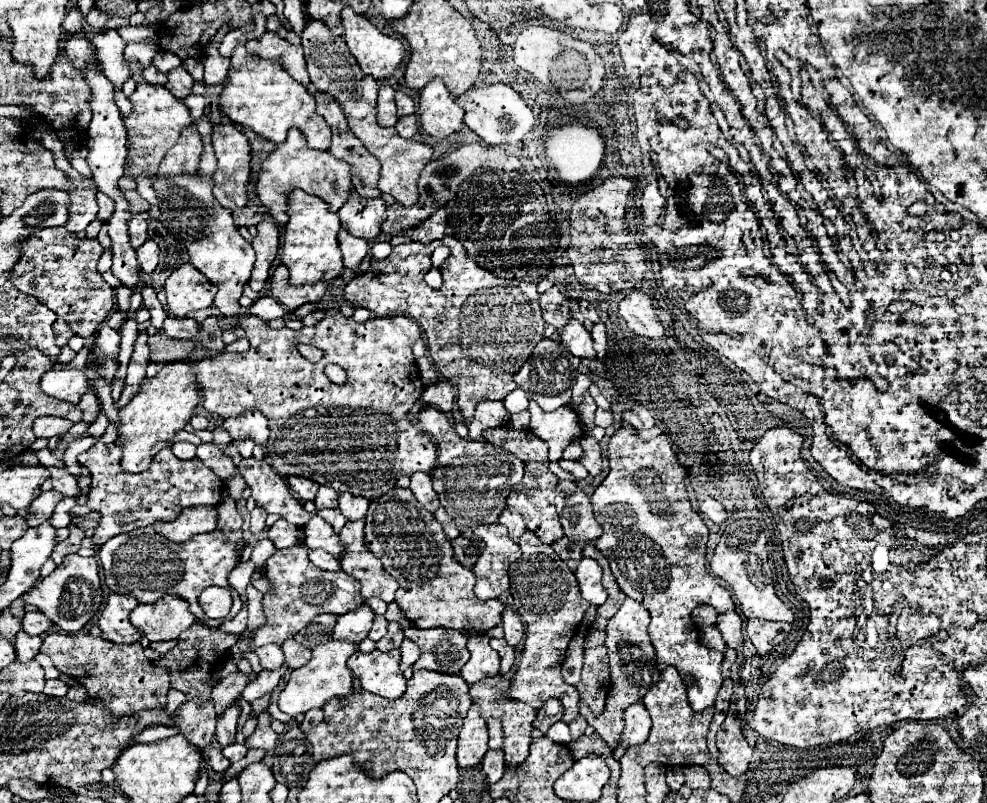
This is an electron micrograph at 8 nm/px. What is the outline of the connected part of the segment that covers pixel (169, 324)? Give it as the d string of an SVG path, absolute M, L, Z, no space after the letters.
M166 316L162 332L170 338L178 340L192 340L198 332L198 322L192 318L176 318L176 316Z

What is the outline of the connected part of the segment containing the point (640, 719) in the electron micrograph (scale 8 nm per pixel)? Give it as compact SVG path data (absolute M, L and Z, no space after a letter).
M642 702L638 704L630 704L630 708L624 710L624 720L626 720L626 726L622 730L622 748L618 748L614 752L614 759L619 761L624 754L624 750L632 744L642 744L648 734L650 734L650 726L652 726L652 720L650 720L650 714L648 710L644 708Z

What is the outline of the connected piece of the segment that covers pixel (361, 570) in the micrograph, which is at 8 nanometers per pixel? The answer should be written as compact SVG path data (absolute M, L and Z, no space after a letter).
M364 520L346 522L340 530L340 544L344 548L340 566L362 584L362 596L380 598L386 604L394 602L398 582L384 570L380 560L364 548Z

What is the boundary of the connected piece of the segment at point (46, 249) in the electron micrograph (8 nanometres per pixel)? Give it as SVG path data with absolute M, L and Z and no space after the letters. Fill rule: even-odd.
M66 226L46 228L24 240L22 258L14 266L10 280L20 292L38 298L54 314L64 318L76 336L88 338L94 336L98 326L114 310L114 290L96 270L102 252L104 248L98 240L80 240Z

